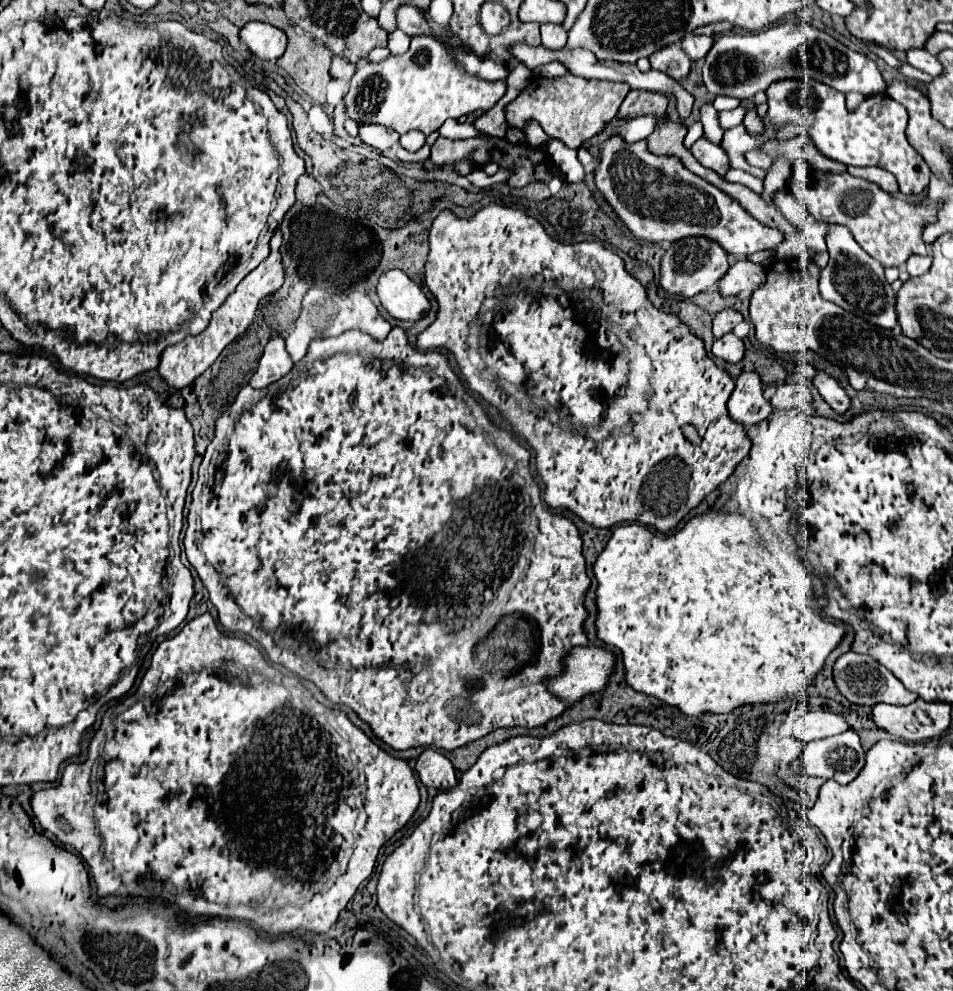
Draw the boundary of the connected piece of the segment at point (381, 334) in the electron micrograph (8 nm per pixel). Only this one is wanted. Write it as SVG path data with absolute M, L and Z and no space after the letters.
M309 289L307 295L303 297L303 307L301 307L301 315L295 321L295 329L293 333L287 337L287 351L291 355L293 361L299 361L309 343L317 337L335 337L343 331L349 329L359 329L363 333L373 335L375 339L383 341L387 337L387 333L391 331L391 323L385 321L385 317L379 313L377 305L369 299L367 293L349 293L345 297L339 297L335 293L329 293L327 289Z

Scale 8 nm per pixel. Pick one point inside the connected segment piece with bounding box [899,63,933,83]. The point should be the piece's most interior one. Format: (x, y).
(910, 73)

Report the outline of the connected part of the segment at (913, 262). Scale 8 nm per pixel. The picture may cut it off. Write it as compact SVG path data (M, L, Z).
M913 255L909 261L907 261L907 271L911 277L919 277L923 273L929 271L931 267L931 255L925 255L925 257L919 257L919 255Z

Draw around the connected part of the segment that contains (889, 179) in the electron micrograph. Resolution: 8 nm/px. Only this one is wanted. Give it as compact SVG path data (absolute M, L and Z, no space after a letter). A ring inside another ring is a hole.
M849 167L847 171L849 171L853 177L861 177L861 179L865 179L865 181L871 181L871 183L879 185L885 193L895 193L895 191L899 191L899 189L897 189L897 179L895 179L889 171L885 171L885 169L881 169L881 167L869 167L869 169Z

